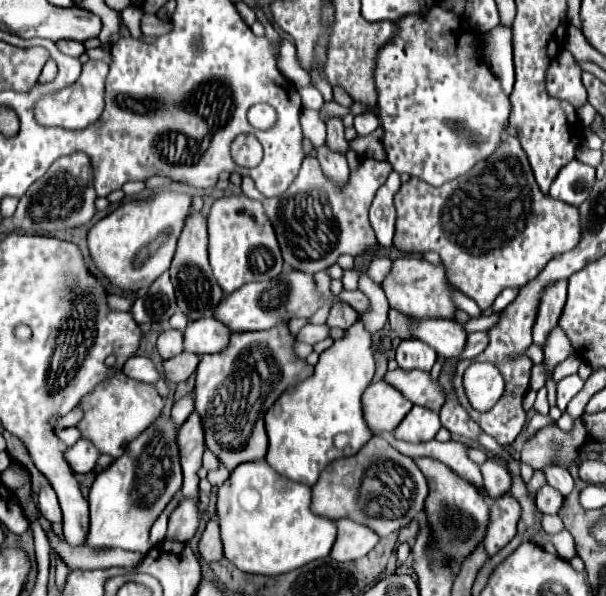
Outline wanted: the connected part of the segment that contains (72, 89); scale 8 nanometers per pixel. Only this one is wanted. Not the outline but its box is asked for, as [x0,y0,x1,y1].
[36,61,108,129]

